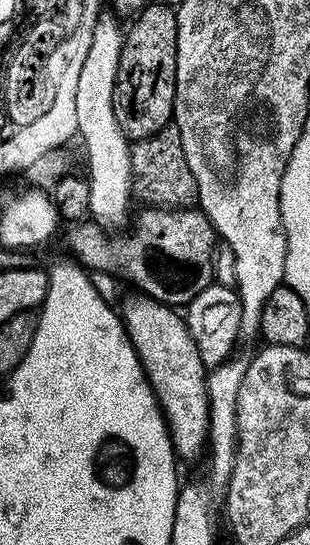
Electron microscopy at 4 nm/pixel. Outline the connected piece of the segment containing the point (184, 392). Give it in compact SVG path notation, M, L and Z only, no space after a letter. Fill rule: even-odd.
M143 292L133 295L133 298L123 299L124 329L128 331L148 383L160 401L177 459L192 462L205 453L208 444L208 374L198 344L188 331L187 321L181 315L179 318L173 307L157 298L149 298Z

